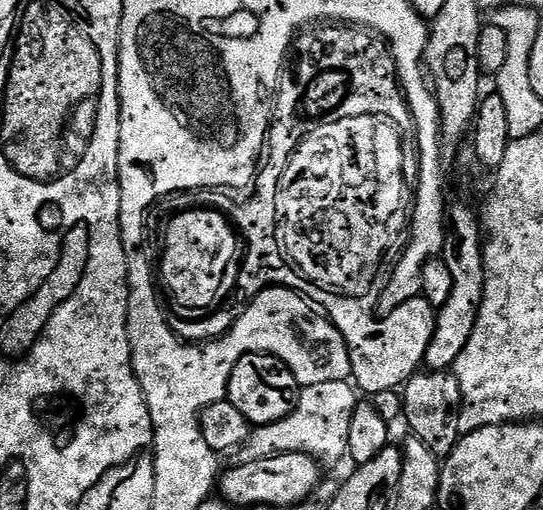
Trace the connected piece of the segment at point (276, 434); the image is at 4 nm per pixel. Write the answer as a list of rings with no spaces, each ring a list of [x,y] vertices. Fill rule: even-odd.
[[[325,381],[301,390],[296,408],[282,421],[274,421],[265,427],[256,427],[249,434],[242,448],[243,458],[265,459],[271,455],[306,453],[321,465],[336,463],[348,454],[350,441],[350,417],[358,402],[358,391],[348,381]],[[357,395],[357,396],[356,396]]]

